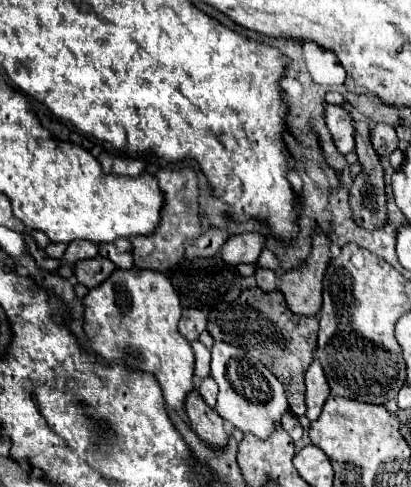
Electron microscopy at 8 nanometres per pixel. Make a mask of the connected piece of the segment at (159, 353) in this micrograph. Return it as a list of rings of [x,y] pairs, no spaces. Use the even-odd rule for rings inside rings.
[[[116,269],[104,283],[90,289],[82,303],[84,331],[92,349],[107,361],[124,359],[128,349],[136,349],[140,357],[130,359],[130,365],[156,375],[166,405],[182,409],[186,395],[194,389],[194,353],[190,343],[178,333],[182,305],[172,283],[150,269]]]

